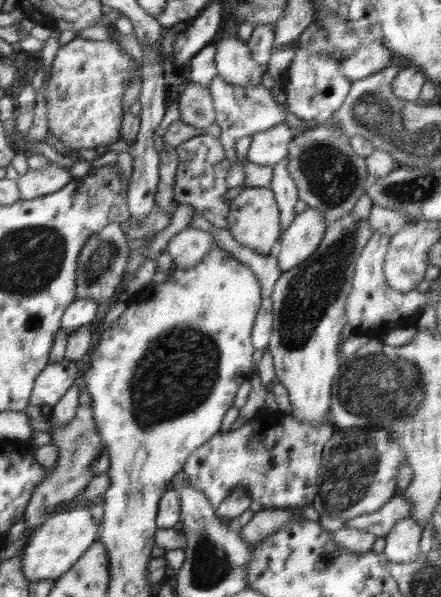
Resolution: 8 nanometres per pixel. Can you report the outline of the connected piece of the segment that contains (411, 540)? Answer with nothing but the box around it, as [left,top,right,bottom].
[384,517,423,563]

